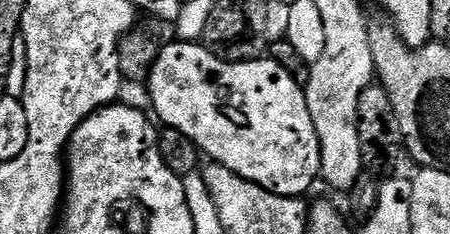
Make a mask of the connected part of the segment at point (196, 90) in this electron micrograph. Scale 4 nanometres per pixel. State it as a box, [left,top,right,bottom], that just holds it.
[145,39,321,198]

